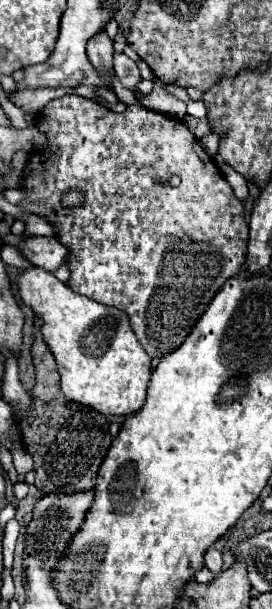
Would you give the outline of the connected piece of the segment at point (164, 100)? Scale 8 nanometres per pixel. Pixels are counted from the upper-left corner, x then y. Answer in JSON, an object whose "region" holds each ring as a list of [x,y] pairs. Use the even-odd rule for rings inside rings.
{"region":[[[154,81],[154,91],[150,95],[138,95],[140,105],[152,109],[152,111],[160,111],[164,115],[172,115],[178,119],[184,119],[186,115],[186,103],[180,101],[178,97],[174,97],[172,93],[166,91],[166,87],[162,85],[162,81]]]}

